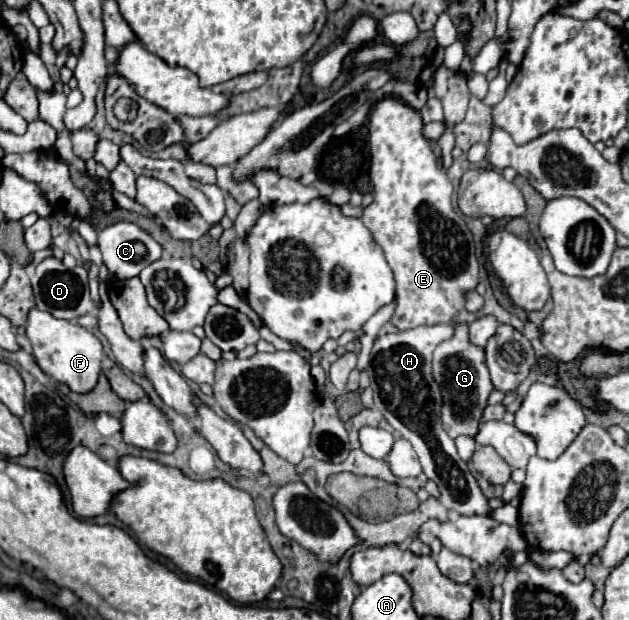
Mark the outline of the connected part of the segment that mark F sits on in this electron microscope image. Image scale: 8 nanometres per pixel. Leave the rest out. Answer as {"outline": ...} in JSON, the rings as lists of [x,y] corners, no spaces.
{"outline":[[[34,307],[28,313],[26,337],[32,343],[32,355],[38,363],[38,367],[46,375],[50,375],[56,381],[68,385],[74,393],[92,391],[92,387],[96,385],[96,379],[100,375],[100,361],[104,357],[102,343],[94,333],[80,327],[78,323],[56,319],[52,315],[48,315],[46,311],[40,311],[40,309]]]}

